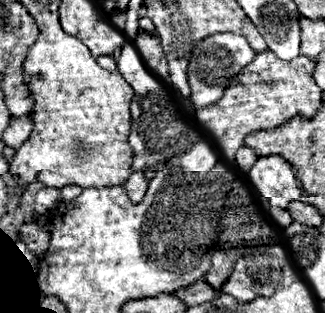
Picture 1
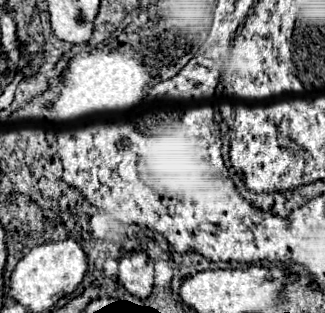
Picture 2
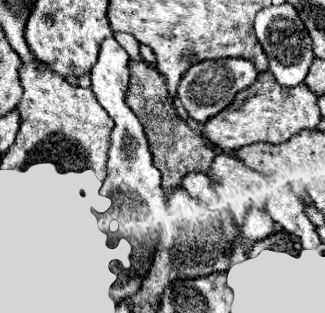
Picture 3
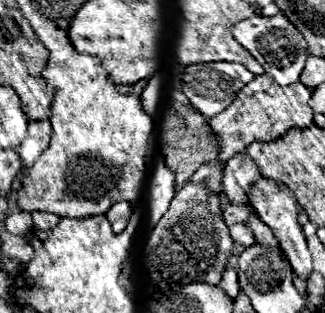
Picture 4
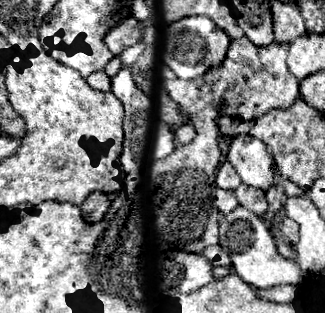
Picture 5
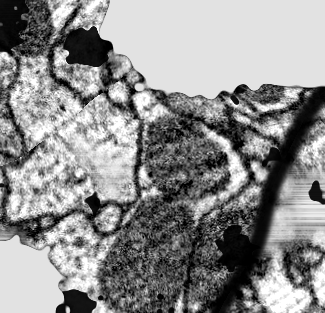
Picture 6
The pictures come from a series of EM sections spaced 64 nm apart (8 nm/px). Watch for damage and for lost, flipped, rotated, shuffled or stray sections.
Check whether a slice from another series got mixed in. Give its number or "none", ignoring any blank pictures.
2

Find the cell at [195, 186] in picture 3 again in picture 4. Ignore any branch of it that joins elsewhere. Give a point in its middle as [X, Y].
[211, 174]

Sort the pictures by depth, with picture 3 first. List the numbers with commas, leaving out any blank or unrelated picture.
3, 4, 1, 5, 6

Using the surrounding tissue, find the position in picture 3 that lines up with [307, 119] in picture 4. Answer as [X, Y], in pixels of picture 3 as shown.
[312, 127]

